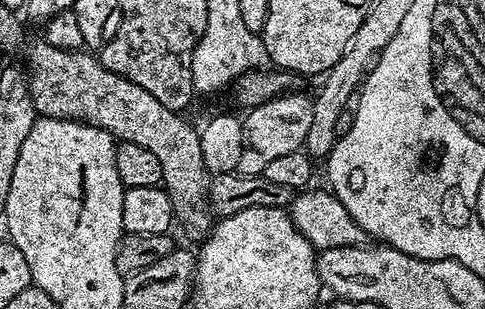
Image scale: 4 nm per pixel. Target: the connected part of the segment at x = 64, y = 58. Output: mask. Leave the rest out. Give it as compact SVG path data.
M45 41L30 51L30 67L28 66L28 82L30 84L30 101L35 112L47 119L74 119L78 123L90 123L114 136L115 140L123 143L144 145L160 161L162 170L161 186L169 193L174 206L174 217L177 226L186 230L186 235L195 241L201 240L212 226L212 212L205 198L197 199L190 191L198 191L207 186L208 172L200 157L199 128L182 120L183 116L177 111L170 111L148 89L140 89L132 81L112 73L93 54L85 50L64 51L48 45Z

